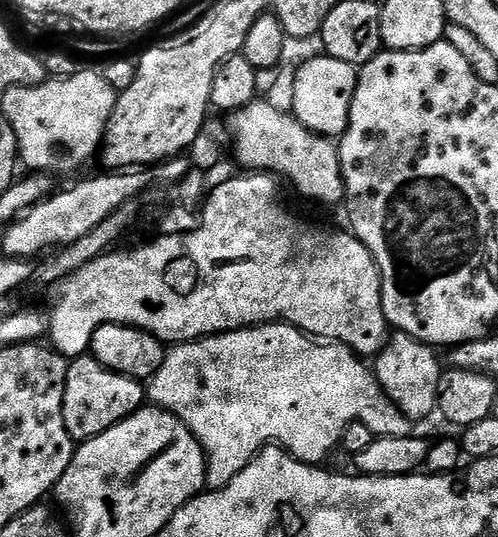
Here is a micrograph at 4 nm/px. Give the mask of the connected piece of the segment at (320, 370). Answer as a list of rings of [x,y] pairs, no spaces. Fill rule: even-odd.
[[[287,324],[250,326],[246,330],[229,330],[227,334],[214,334],[206,338],[197,338],[194,342],[181,342],[173,345],[165,353],[162,368],[158,368],[158,372],[147,383],[146,394],[150,399],[151,405],[158,406],[161,410],[169,410],[174,416],[178,416],[184,421],[186,428],[190,428],[190,432],[199,440],[200,446],[204,449],[204,456],[208,460],[207,485],[211,489],[220,490],[226,484],[230,484],[230,480],[234,480],[234,476],[238,476],[238,472],[242,472],[242,468],[246,468],[246,464],[250,464],[250,460],[256,457],[269,444],[275,444],[287,450],[293,458],[298,458],[301,462],[320,464],[323,463],[323,458],[332,449],[335,451],[339,447],[340,437],[344,434],[344,429],[352,422],[366,424],[366,428],[370,428],[370,432],[377,438],[413,437],[412,422],[408,418],[428,418],[432,413],[435,415],[438,410],[442,365],[440,366],[439,360],[436,359],[436,354],[437,351],[425,342],[414,340],[408,334],[393,333],[385,341],[384,347],[380,349],[379,354],[375,355],[374,358],[374,363],[376,362],[377,368],[380,369],[376,374],[377,380],[380,381],[380,387],[368,375],[368,370],[364,367],[367,366],[365,359],[356,354],[349,346],[342,346],[339,342],[334,341],[329,341],[325,344],[323,341],[313,340],[304,331]]]

